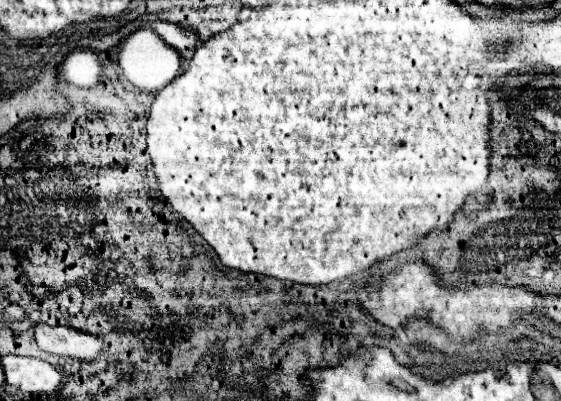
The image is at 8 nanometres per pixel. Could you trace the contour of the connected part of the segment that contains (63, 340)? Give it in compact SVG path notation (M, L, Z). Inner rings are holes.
M36 324L34 328L36 342L42 350L58 356L72 356L82 360L92 360L102 350L102 340L68 326L48 326Z

